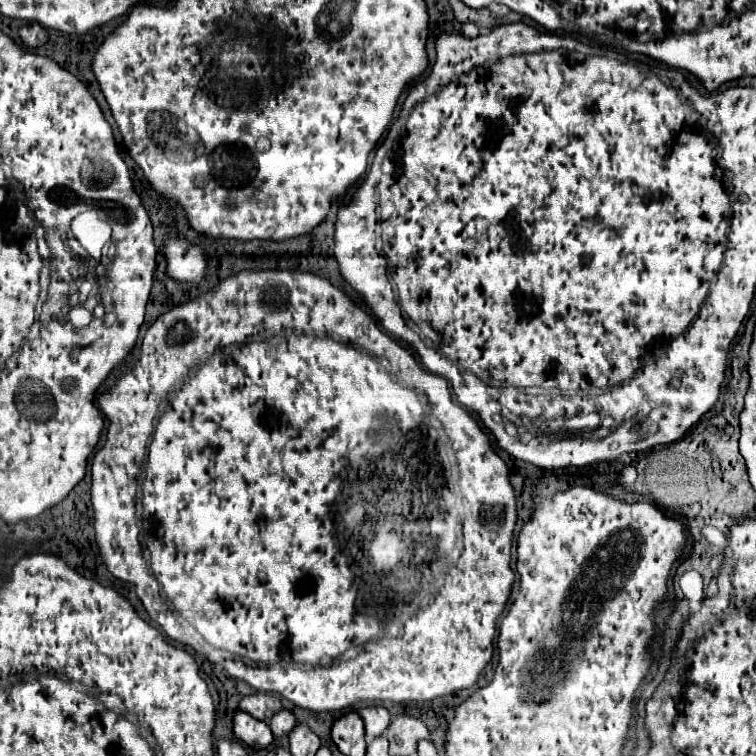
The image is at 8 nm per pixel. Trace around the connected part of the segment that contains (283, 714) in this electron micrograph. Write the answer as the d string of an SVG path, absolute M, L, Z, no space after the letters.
M288 709L278 711L278 713L270 719L270 729L272 729L274 737L284 737L284 735L288 735L294 727L296 727L296 717L294 717Z

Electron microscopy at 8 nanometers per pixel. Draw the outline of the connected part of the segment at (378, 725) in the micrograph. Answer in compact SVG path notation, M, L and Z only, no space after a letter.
M364 705L364 707L358 709L358 713L364 719L366 741L372 741L374 737L380 737L388 729L388 725L392 721L392 715L382 705Z

